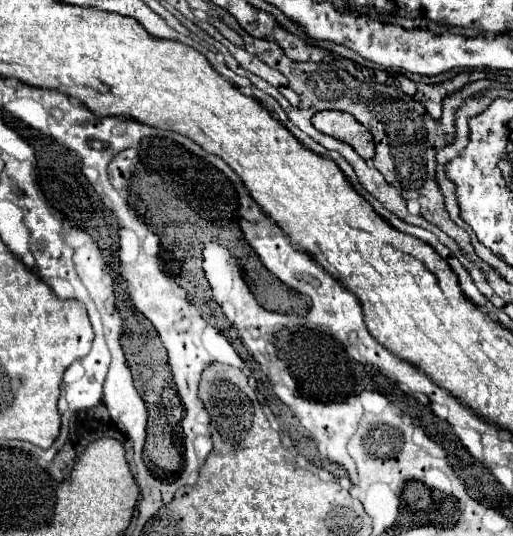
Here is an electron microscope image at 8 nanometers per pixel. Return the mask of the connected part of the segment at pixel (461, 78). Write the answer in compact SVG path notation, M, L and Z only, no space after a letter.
M458 73L454 79L448 79L448 81L436 83L436 85L414 83L410 79L402 79L402 91L408 93L410 97L414 97L416 101L420 101L434 119L440 119L440 113L442 113L440 101L444 99L444 95L454 93L456 89L464 87L468 81L470 81L468 73Z

